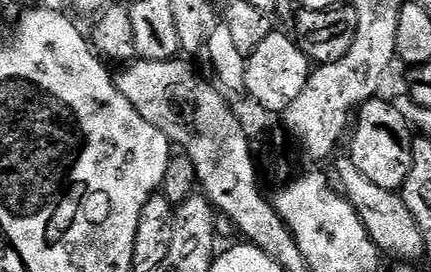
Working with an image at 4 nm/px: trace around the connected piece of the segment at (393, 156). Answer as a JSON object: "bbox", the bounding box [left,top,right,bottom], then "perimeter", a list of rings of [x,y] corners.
{"bbox":[349,98,413,191],"perimeter":[[[383,98],[366,100],[362,108],[358,109],[350,140],[349,157],[361,173],[369,178],[369,182],[389,191],[402,189],[411,169],[413,135],[411,136],[411,128],[407,125],[406,118],[393,105],[386,104]]]}

